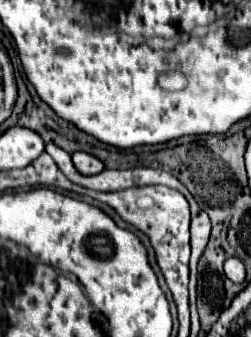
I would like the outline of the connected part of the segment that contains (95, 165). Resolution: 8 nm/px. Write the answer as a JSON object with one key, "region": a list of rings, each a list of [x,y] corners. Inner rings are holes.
{"region":[[[74,153],[72,161],[74,161],[74,167],[82,175],[96,175],[104,169],[104,163],[100,159],[96,159],[94,155],[88,155],[88,153]]]}

